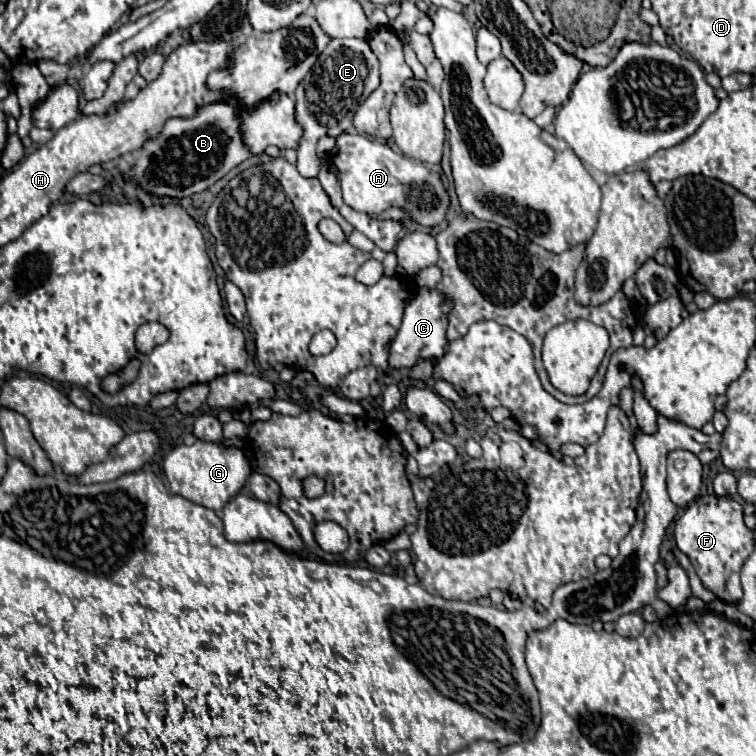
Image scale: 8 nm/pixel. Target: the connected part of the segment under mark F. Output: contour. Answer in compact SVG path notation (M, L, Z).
M701 495L697 497L675 523L675 541L677 547L689 557L695 573L703 581L703 585L713 591L721 601L735 603L743 597L739 571L751 551L755 549L755 535L743 523L743 507L741 503L729 497L713 497Z

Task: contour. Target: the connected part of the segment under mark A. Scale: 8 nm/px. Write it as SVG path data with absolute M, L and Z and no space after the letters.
M341 133L335 149L327 155L327 161L335 165L337 177L343 189L343 201L361 213L379 215L385 209L399 207L409 219L423 227L439 227L445 221L451 199L441 183L441 177L423 163L415 163L401 153L395 153L385 143L369 139L365 135Z

